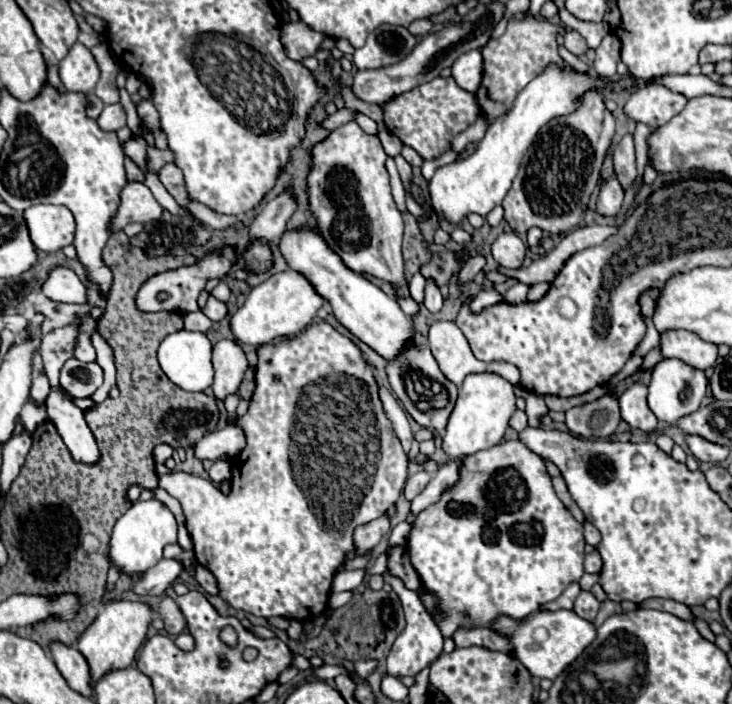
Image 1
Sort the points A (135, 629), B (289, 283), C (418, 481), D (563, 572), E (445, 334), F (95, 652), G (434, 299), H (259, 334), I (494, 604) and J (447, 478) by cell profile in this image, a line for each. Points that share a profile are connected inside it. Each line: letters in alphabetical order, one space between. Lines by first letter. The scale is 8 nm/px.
A F
B H
C
D I
E
G
J

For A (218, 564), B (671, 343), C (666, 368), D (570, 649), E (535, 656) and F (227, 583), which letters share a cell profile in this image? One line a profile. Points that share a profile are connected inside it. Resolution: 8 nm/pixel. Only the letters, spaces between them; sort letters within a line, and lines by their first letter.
A F
B
C
D E

